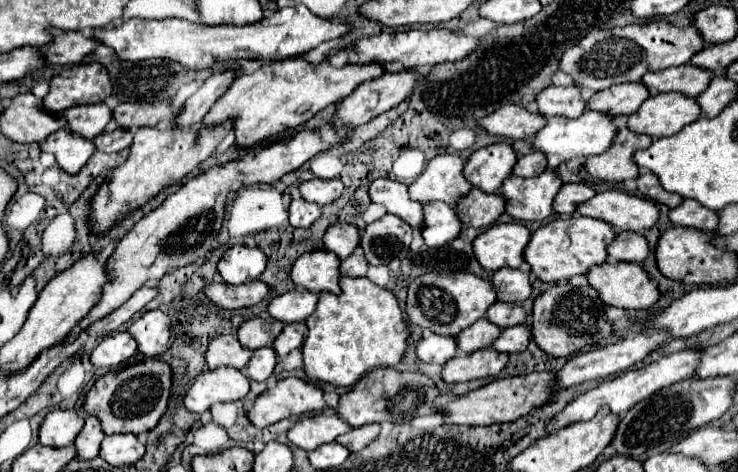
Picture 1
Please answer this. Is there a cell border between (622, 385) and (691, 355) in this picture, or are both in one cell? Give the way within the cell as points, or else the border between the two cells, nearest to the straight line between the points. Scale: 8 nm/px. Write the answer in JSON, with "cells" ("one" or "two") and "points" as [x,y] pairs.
{"cells":"one","points":[[628,386]]}

